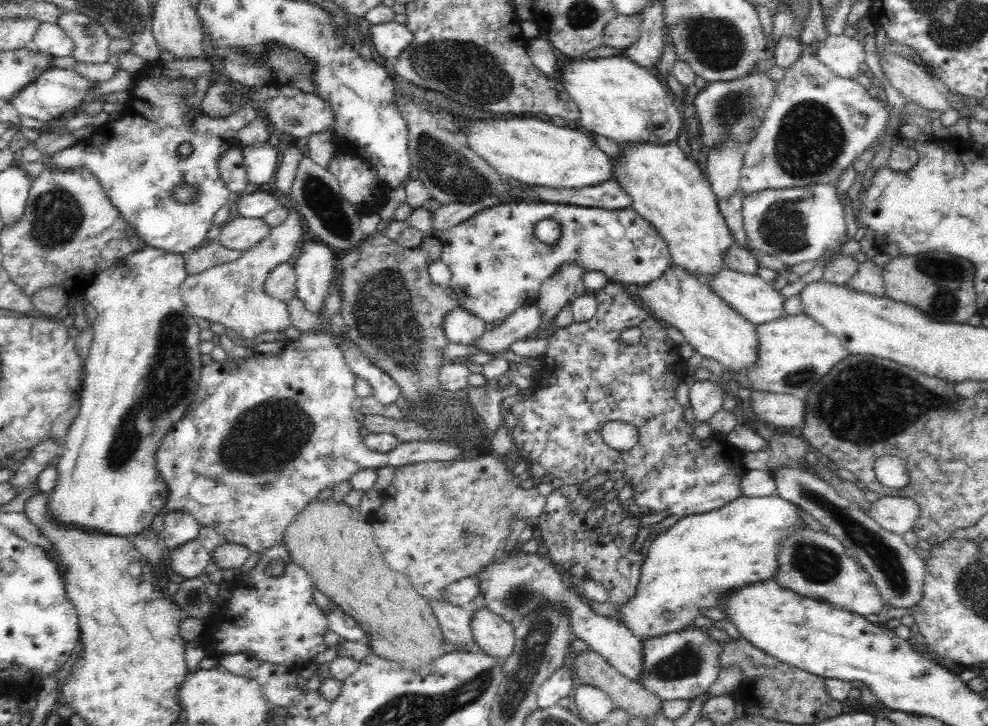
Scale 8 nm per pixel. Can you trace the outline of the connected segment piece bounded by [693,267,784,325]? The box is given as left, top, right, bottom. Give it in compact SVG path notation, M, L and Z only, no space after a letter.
M720 267L716 272L708 273L707 276L702 275L702 273L694 273L693 275L720 300L723 300L752 324L764 324L784 316L784 313L782 313L784 298L780 296L779 291L770 286L769 282L764 281L756 274L749 275L748 273L738 272L736 269Z

